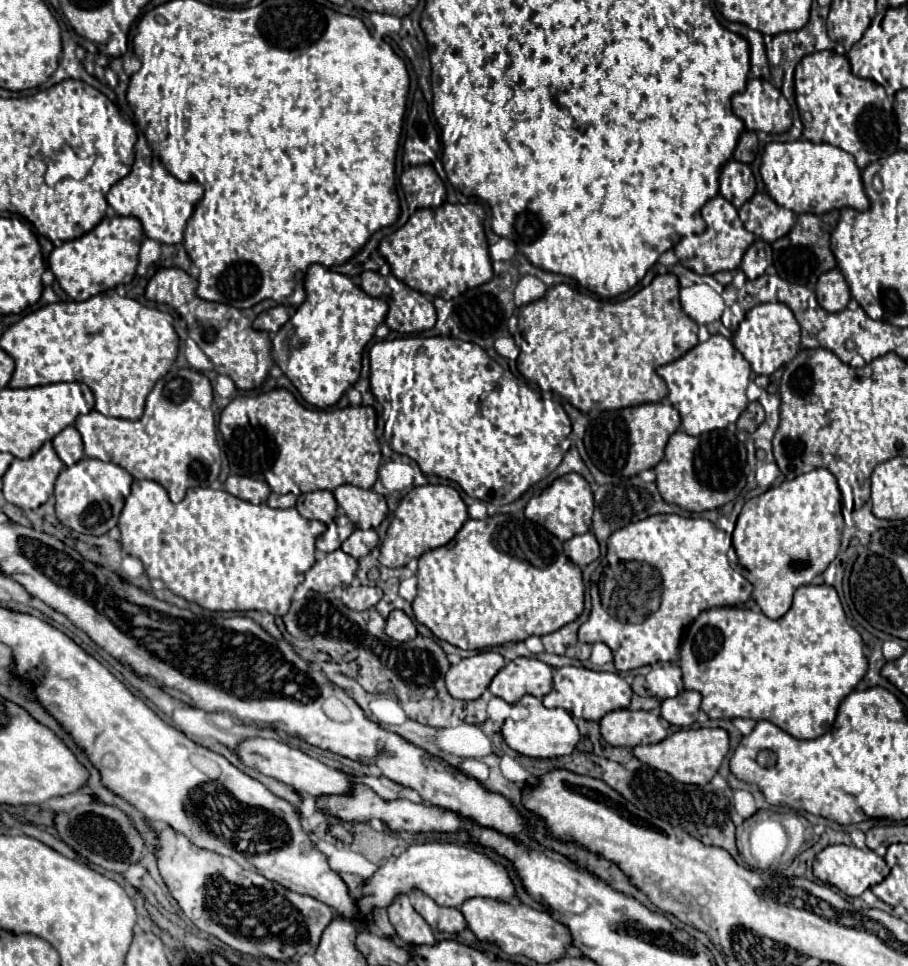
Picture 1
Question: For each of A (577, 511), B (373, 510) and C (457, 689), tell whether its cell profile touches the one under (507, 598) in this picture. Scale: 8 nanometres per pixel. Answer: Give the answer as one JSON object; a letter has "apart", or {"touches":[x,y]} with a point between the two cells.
{"A":{"touches":[543,526]},"B":"apart","C":{"touches":[487,649]}}

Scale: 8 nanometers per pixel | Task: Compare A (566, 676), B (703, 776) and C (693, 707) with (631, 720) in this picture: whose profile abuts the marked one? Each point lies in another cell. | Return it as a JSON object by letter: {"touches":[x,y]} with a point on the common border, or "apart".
{"A":{"touches":[611,711]},"B":{"touches":[652,743]},"C":{"touches":[662,719]}}

